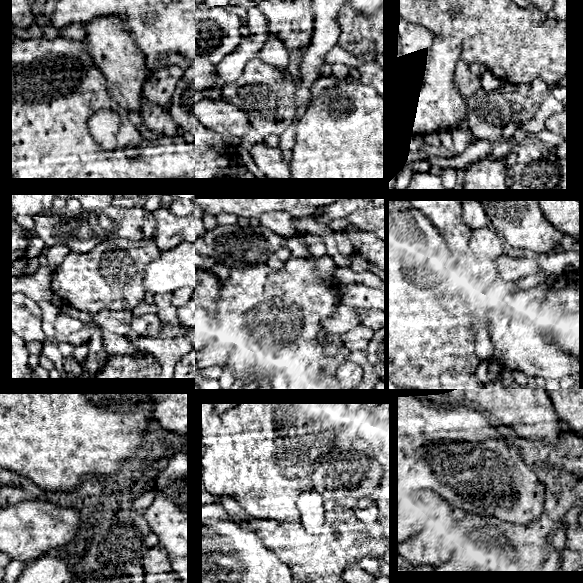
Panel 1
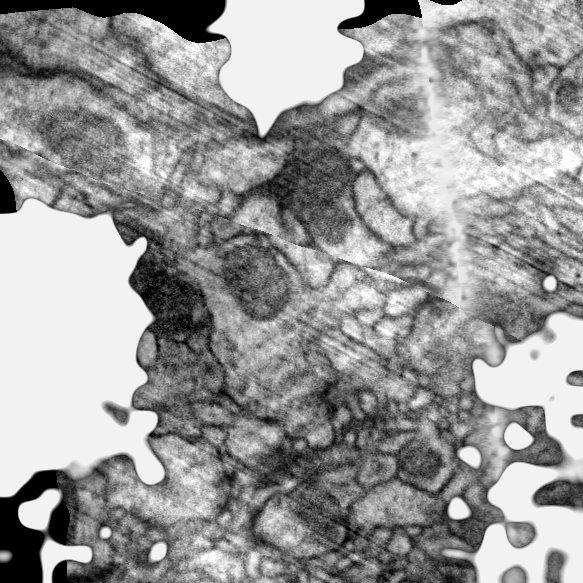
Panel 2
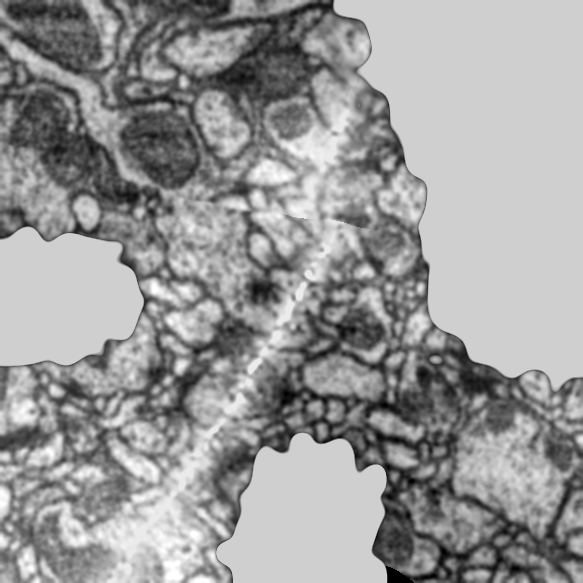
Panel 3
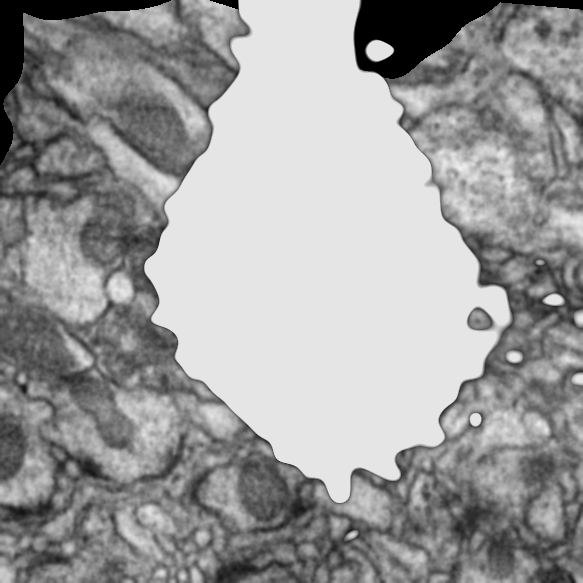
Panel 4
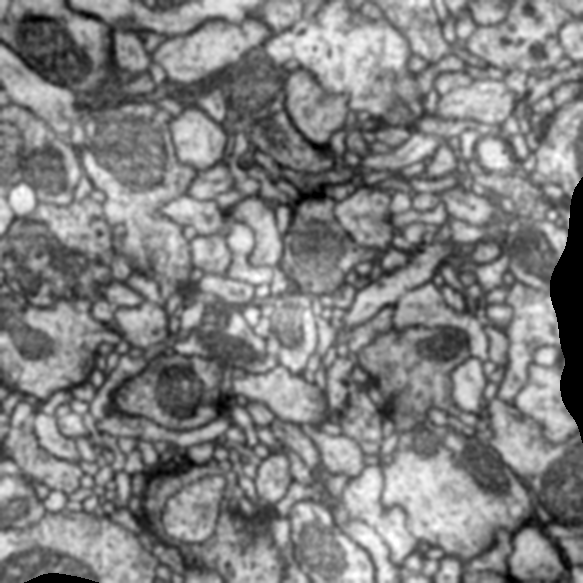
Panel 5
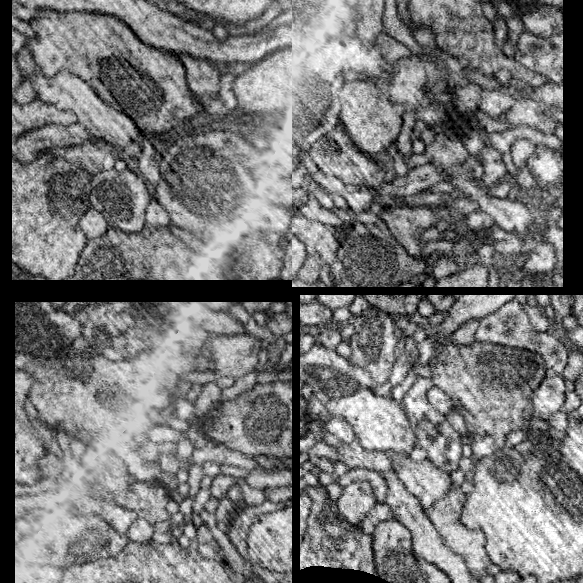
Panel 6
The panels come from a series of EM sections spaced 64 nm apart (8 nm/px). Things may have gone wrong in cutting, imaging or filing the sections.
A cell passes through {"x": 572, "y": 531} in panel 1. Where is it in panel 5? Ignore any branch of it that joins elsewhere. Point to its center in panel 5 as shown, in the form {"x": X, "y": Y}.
{"x": 129, "y": 53}

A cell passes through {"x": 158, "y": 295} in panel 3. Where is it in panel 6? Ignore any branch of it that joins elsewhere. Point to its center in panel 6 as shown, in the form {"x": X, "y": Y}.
{"x": 217, "y": 324}

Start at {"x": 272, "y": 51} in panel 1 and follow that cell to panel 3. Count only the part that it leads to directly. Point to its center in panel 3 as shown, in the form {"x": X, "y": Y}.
{"x": 436, "y": 340}

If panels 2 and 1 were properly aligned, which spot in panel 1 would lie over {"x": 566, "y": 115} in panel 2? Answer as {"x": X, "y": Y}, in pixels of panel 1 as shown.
{"x": 188, "y": 116}

